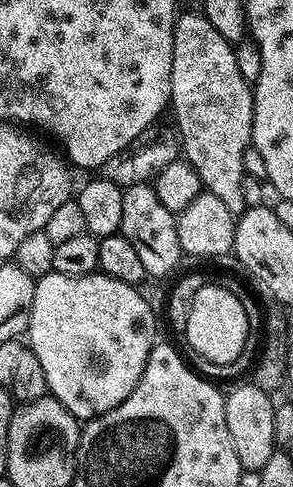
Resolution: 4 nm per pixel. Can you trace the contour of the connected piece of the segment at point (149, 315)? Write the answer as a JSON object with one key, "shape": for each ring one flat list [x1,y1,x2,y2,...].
{"shape":[[51,273,37,280,36,286,38,297,32,301,28,347,40,357,47,392,61,401,79,421,95,419,97,415,119,407,132,389,136,389,148,353,156,342,154,334,158,331,159,316,149,307,143,292,133,283,116,281,101,273,84,277]]}

